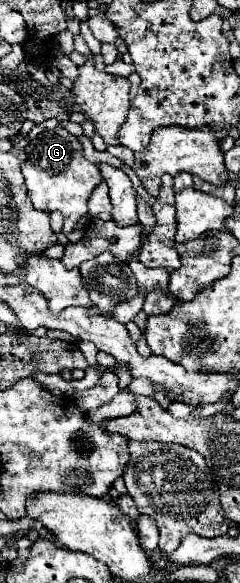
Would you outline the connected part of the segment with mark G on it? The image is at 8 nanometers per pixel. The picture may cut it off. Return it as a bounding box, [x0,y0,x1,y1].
[21,126,103,234]

